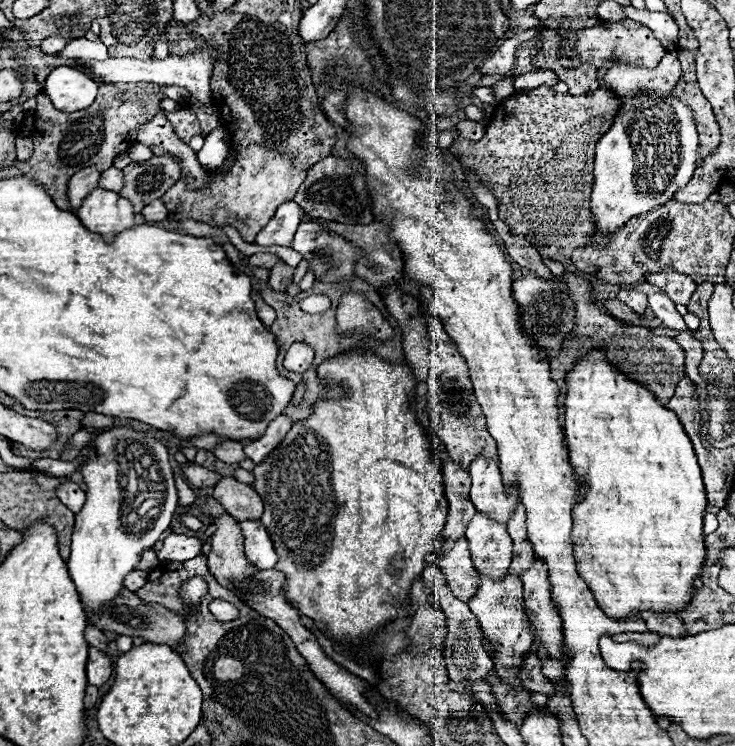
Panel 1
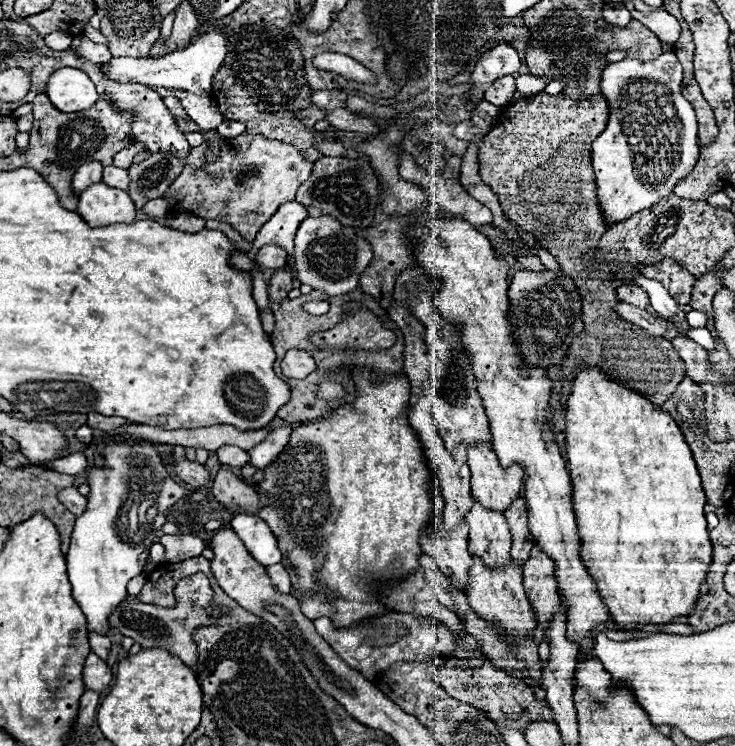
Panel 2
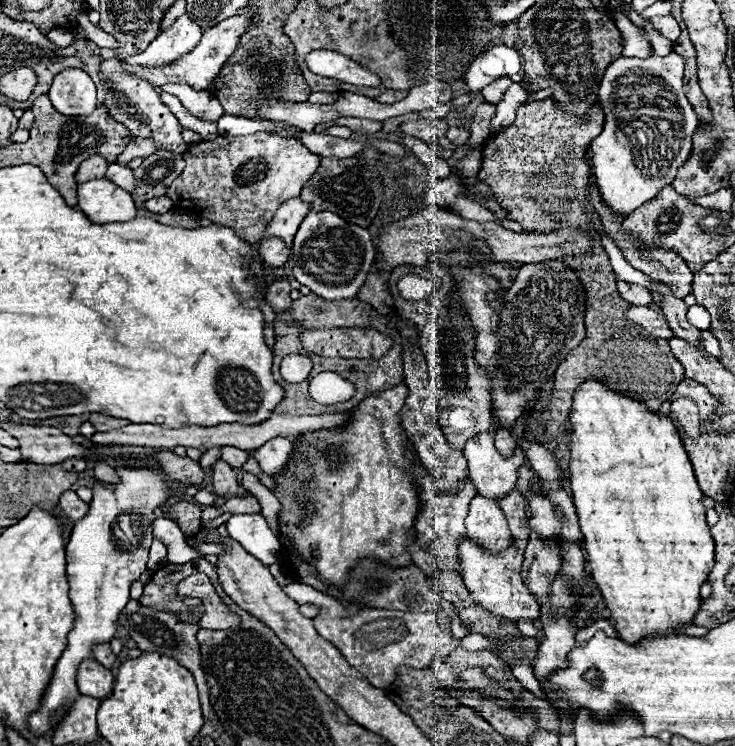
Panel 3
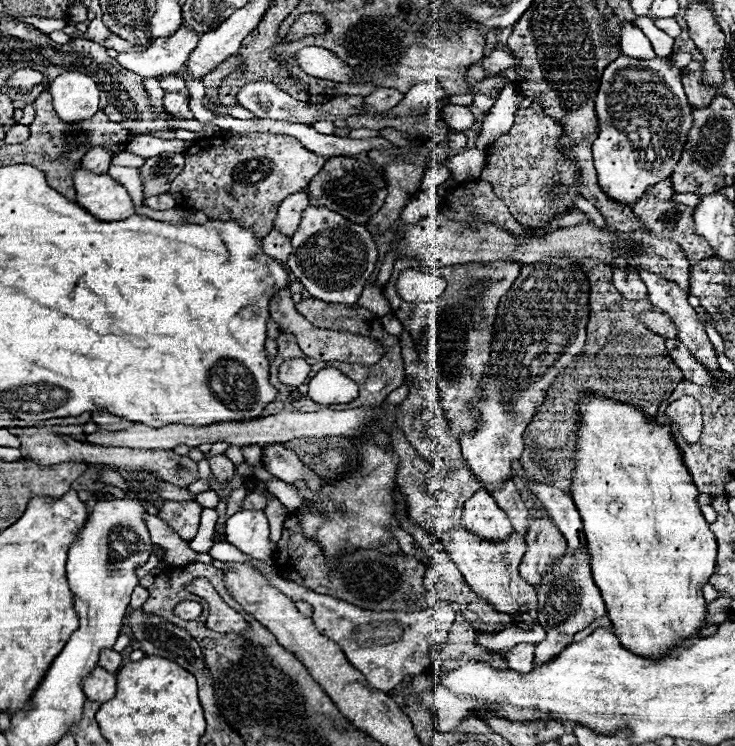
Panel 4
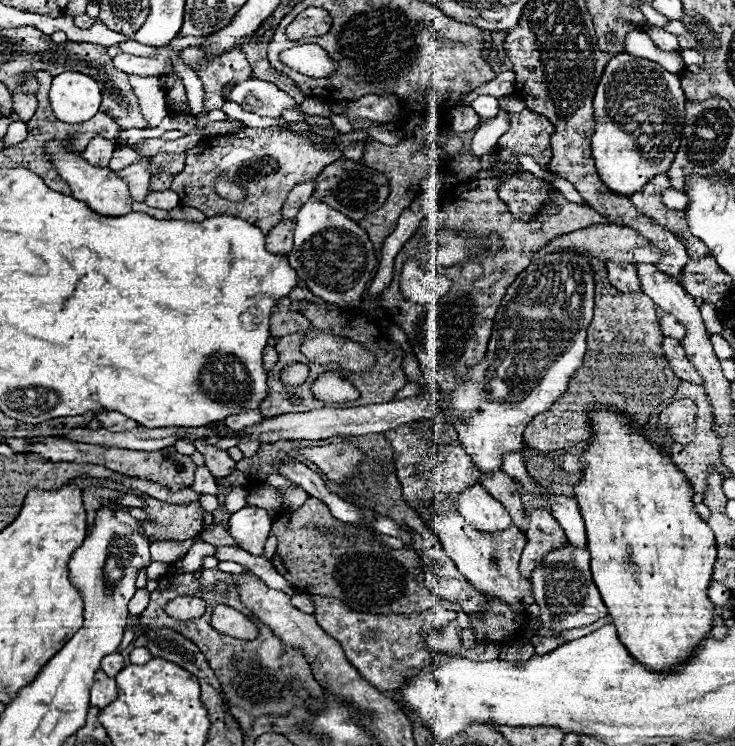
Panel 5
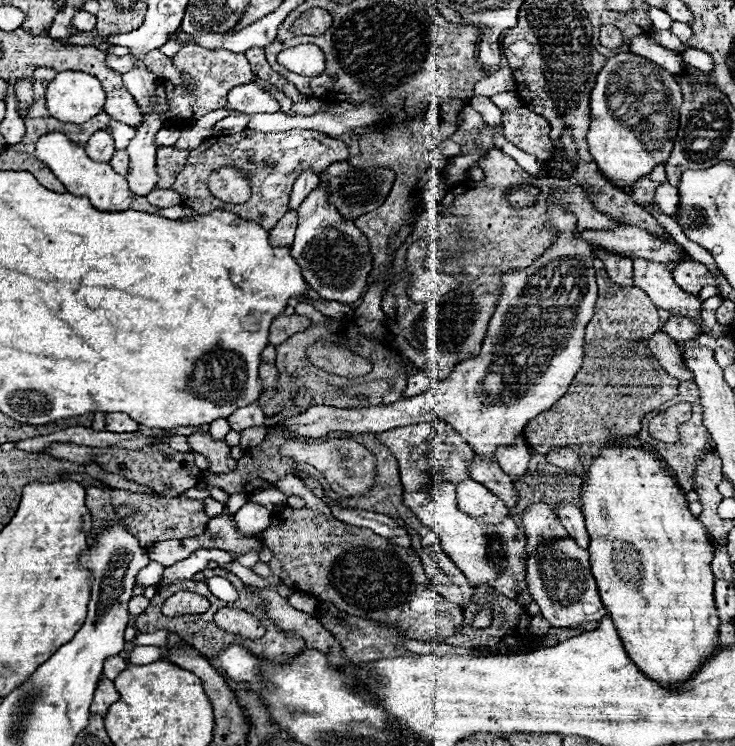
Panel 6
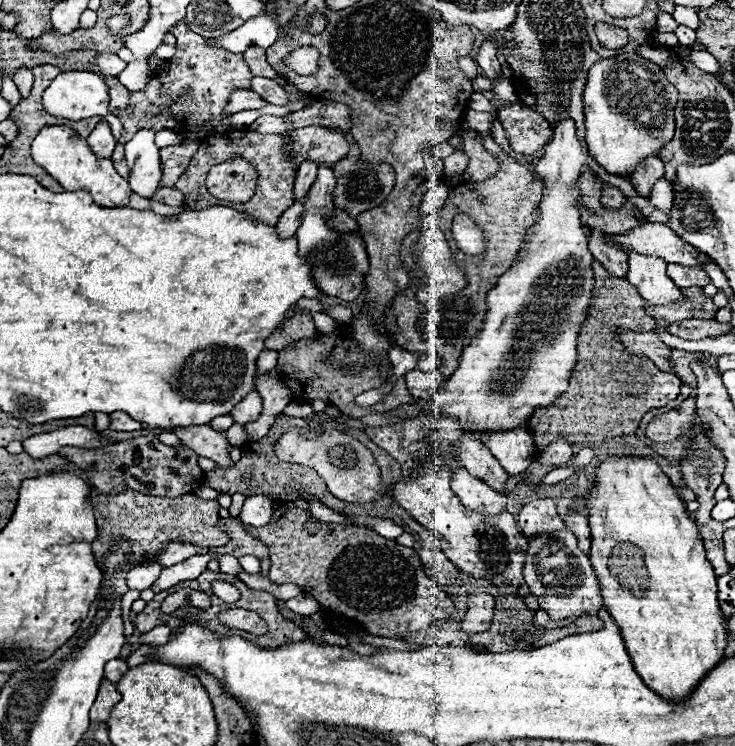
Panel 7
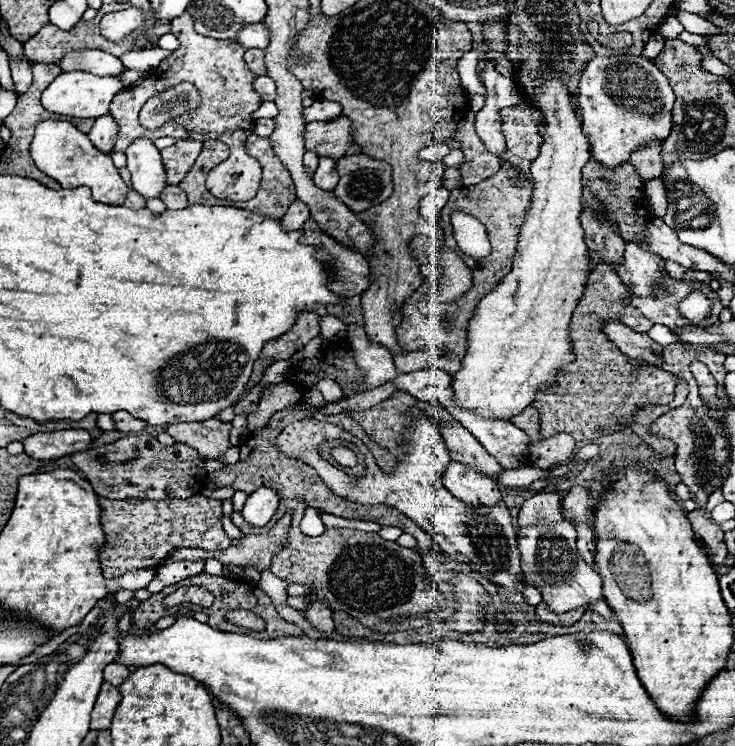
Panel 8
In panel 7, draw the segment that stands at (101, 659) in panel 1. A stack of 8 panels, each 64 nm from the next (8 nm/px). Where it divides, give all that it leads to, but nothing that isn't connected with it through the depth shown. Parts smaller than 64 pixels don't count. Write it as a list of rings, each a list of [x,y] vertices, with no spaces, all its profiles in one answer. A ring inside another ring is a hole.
[[[104,678],[100,684],[100,690],[98,690],[98,698],[96,698],[94,706],[90,708],[90,720],[92,722],[106,722],[118,700],[120,700],[120,694],[118,694],[116,686]]]

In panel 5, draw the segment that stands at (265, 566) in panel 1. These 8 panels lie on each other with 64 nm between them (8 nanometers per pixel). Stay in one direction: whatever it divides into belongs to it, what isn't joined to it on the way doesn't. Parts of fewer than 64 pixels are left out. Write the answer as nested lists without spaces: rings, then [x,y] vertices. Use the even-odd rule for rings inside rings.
[[[244,506],[242,510],[234,512],[228,520],[228,532],[238,542],[242,550],[254,556],[264,554],[264,544],[270,534],[272,520],[266,510],[256,506]]]

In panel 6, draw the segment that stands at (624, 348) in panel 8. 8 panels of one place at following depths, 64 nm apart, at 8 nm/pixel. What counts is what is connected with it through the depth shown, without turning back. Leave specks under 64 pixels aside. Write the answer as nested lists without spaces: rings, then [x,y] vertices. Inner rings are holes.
[[[656,332],[650,340],[646,340],[646,344],[650,346],[652,354],[656,356],[656,360],[662,364],[662,368],[670,376],[674,376],[678,380],[686,380],[686,382],[690,382],[694,378],[690,368],[684,366],[682,348],[670,336],[666,336],[666,332]]]

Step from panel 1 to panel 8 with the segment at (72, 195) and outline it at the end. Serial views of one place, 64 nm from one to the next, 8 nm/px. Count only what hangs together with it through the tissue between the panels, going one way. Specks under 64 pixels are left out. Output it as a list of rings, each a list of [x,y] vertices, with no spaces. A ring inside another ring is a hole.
[[[110,114],[96,118],[96,122],[94,122],[94,126],[92,126],[90,134],[88,134],[90,142],[100,152],[106,152],[106,154],[112,152],[114,142],[116,142],[116,136],[118,136],[118,124],[114,122],[114,118]]]

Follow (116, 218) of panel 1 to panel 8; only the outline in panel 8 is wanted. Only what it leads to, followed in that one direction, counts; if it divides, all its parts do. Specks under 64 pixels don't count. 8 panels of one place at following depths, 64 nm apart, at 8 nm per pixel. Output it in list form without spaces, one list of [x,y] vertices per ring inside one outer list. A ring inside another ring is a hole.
[[[44,120],[36,126],[34,140],[30,144],[30,154],[36,166],[58,180],[62,188],[76,188],[76,186],[88,186],[92,190],[92,198],[102,204],[124,204],[128,186],[120,178],[116,166],[112,164],[108,154],[98,152],[86,134],[78,132],[70,122],[58,122],[58,120]]]

